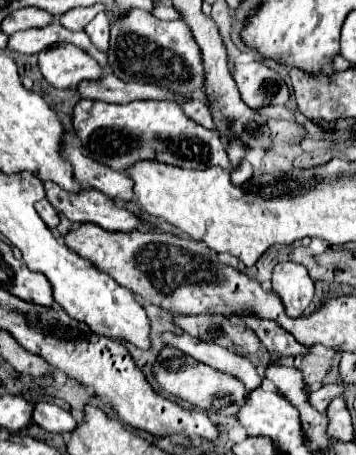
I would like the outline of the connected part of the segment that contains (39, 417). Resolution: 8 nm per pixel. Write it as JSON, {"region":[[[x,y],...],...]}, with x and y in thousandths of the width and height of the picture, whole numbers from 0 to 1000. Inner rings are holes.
{"region":[[[135,884],[96,888],[90,923],[135,949],[185,954],[185,949],[202,949],[213,941],[213,923],[185,901],[174,901],[157,888],[135,888]]]}

